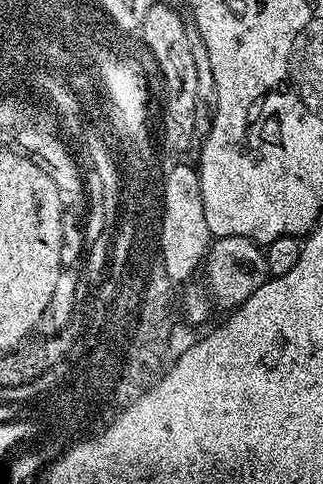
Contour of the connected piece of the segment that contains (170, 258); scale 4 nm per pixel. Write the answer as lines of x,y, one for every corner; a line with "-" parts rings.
194,167
176,168
175,173
167,173
162,181
163,202
161,205
161,229
157,239
159,241
159,252
163,258
167,276
186,276
188,272
197,267
198,260
206,256
209,247
209,233
205,226
205,210
203,209
203,199
199,189
199,174

